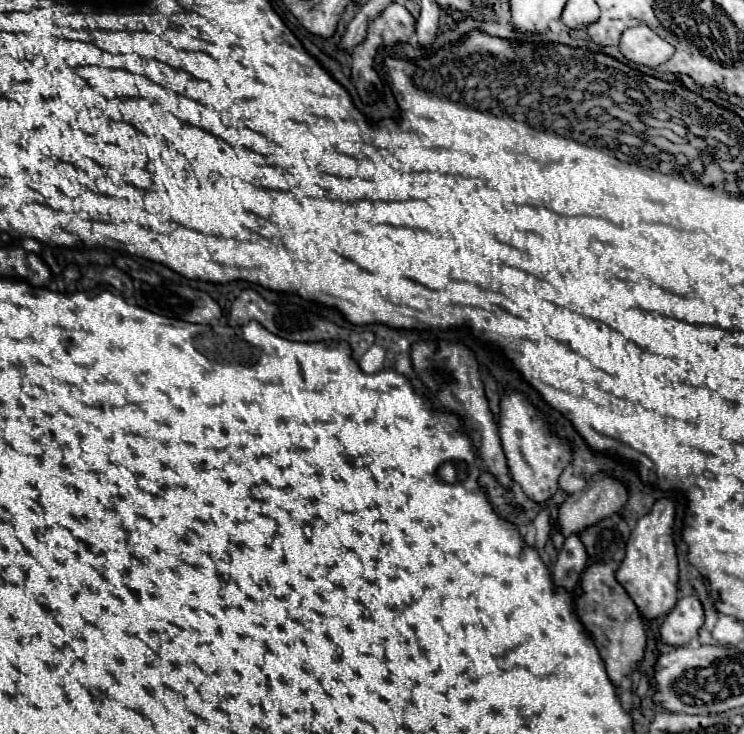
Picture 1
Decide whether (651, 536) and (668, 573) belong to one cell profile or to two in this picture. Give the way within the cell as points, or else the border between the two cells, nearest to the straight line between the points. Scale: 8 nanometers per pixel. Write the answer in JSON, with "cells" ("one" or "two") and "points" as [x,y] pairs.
{"cells":"one","points":[[653,555],[669,566]]}

